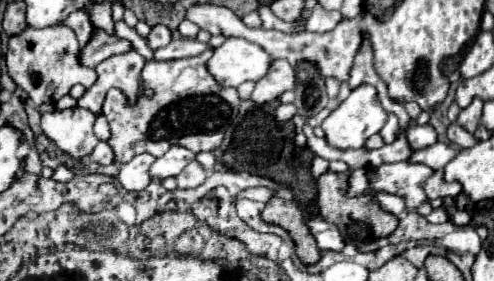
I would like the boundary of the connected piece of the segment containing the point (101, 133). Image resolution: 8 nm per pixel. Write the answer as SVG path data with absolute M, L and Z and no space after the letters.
M99 115L96 117L94 124L94 133L100 141L108 141L110 139L110 127L108 127L108 121L104 115Z

